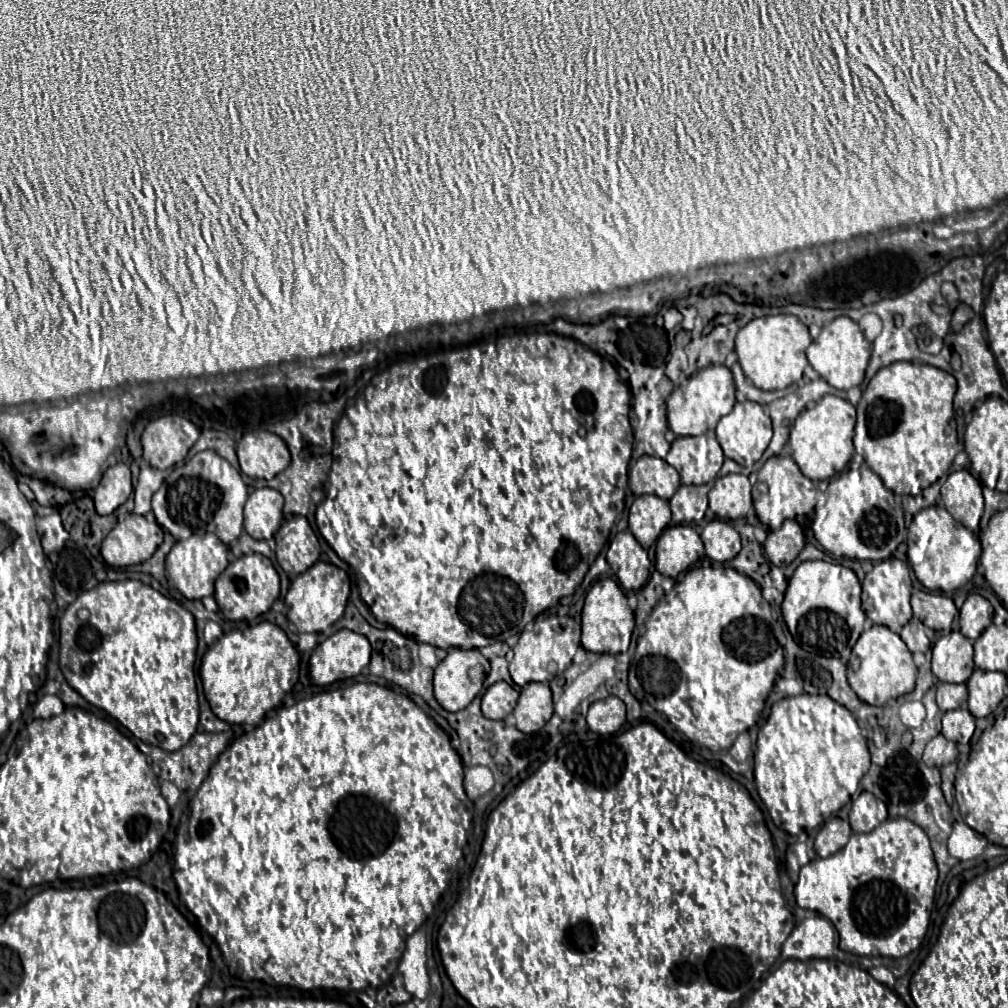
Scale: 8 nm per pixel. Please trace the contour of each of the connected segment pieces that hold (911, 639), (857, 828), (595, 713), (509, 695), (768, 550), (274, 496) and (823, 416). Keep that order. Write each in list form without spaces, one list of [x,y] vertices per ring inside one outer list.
[[[912,617],[912,619],[904,625],[904,629],[900,631],[900,637],[902,637],[902,641],[906,643],[906,647],[908,647],[912,653],[916,653],[916,651],[926,653],[926,651],[930,649],[930,639],[926,637],[924,625],[922,625],[922,621],[920,621],[918,617]]]
[[[862,791],[850,811],[850,827],[854,833],[868,833],[888,818],[888,807],[868,791]]]
[[[606,697],[600,701],[594,701],[588,709],[588,727],[594,733],[600,735],[608,735],[608,733],[616,733],[624,719],[626,719],[626,705],[618,699],[618,697]]]
[[[498,681],[486,689],[482,695],[482,713],[488,719],[504,719],[510,715],[518,701],[518,691],[506,681]]]
[[[784,521],[778,531],[768,533],[764,553],[776,567],[790,565],[804,549],[804,533],[796,521]]]
[[[270,487],[256,489],[244,505],[244,529],[254,539],[272,539],[282,521],[284,497]]]
[[[824,395],[814,407],[804,409],[790,429],[789,439],[779,455],[790,455],[800,471],[812,481],[824,481],[840,473],[854,455],[854,423],[856,409],[852,403],[836,397]]]

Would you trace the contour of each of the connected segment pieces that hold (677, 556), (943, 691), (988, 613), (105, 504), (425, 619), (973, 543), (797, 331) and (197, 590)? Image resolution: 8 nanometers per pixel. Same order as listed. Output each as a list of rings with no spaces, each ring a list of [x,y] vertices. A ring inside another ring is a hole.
[[[670,525],[656,542],[656,570],[672,579],[702,557],[702,539],[690,525]]]
[[[938,683],[936,691],[936,701],[940,711],[950,711],[950,709],[960,709],[966,707],[968,691],[966,685],[950,685],[950,683]]]
[[[970,595],[960,609],[960,631],[968,639],[978,639],[982,631],[992,623],[994,609],[982,595]]]
[[[116,463],[104,473],[100,485],[94,491],[94,505],[98,515],[110,515],[130,497],[130,493],[132,493],[130,467],[124,463]]]
[[[551,332],[515,334],[498,337],[486,344],[463,346],[396,363],[374,375],[362,389],[356,405],[344,411],[344,417],[335,427],[332,471],[325,498],[318,505],[315,517],[319,533],[328,545],[364,577],[368,591],[362,597],[378,621],[392,625],[404,637],[412,637],[418,643],[430,643],[440,649],[480,649],[520,633],[538,613],[558,605],[562,597],[574,593],[608,541],[610,527],[625,508],[632,455],[632,427],[628,421],[630,389],[628,383],[622,383],[610,362],[580,341],[564,335]],[[580,425],[586,429],[584,437],[578,435]]]
[[[926,507],[918,511],[912,519],[912,525],[908,527],[906,543],[908,563],[918,581],[926,589],[940,593],[950,593],[966,585],[976,573],[982,551],[978,536],[954,521],[942,507]]]
[[[768,315],[752,319],[738,331],[734,351],[746,379],[750,379],[762,391],[774,391],[802,379],[804,367],[808,365],[806,349],[810,343],[812,337],[808,327],[796,315]]]
[[[214,533],[192,535],[186,541],[176,541],[176,545],[166,557],[166,573],[172,579],[174,587],[186,599],[202,599],[214,595],[214,581],[226,569],[226,565],[228,565],[228,549]]]

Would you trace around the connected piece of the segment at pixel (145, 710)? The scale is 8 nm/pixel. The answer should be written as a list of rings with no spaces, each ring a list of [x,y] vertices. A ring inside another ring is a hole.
[[[134,579],[104,581],[96,585],[96,589],[82,593],[70,603],[60,619],[60,669],[68,685],[88,703],[118,719],[134,737],[164,751],[178,751],[184,747],[198,727],[200,709],[194,677],[196,647],[194,615],[150,585]],[[80,609],[90,611],[86,623],[76,617]]]

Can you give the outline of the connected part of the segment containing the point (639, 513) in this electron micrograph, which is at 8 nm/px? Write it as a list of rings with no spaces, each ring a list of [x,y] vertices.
[[[656,495],[636,497],[628,513],[628,525],[636,541],[640,541],[644,549],[648,549],[658,539],[658,535],[670,525],[668,501]]]

